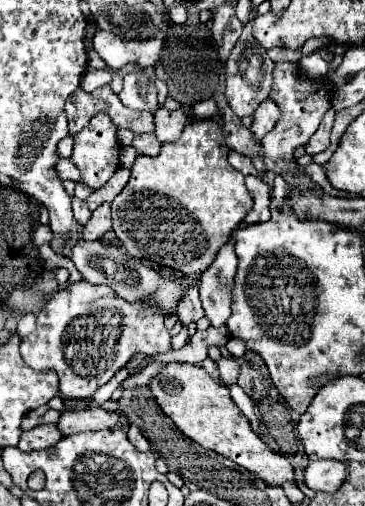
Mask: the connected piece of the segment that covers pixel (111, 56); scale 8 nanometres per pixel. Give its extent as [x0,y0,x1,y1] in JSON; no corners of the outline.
[92,27,168,69]

